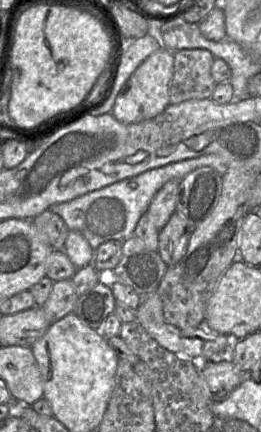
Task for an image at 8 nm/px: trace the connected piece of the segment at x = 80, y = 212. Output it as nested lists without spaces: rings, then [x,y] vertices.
[[[202,155],[148,170],[71,201],[52,205],[49,210],[64,220],[69,231],[81,233],[95,251],[104,242],[125,240],[132,236],[140,217],[146,213],[151,200],[163,185],[172,179],[182,180],[187,174],[200,167],[211,167],[222,176],[228,169],[220,156]]]

